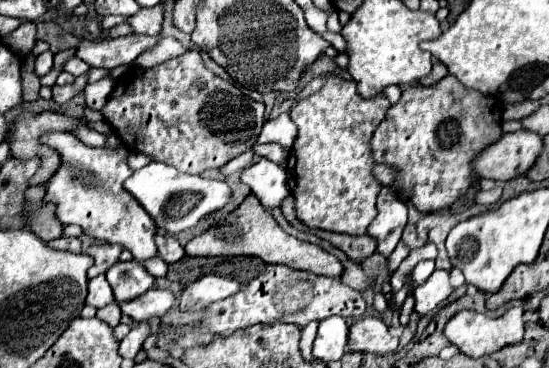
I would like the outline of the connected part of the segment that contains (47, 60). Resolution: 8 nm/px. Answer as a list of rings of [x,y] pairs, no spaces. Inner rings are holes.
[[[50,50],[44,52],[44,54],[40,54],[40,56],[36,56],[36,66],[34,66],[36,76],[48,74],[52,70],[52,64],[54,64],[54,54]]]

